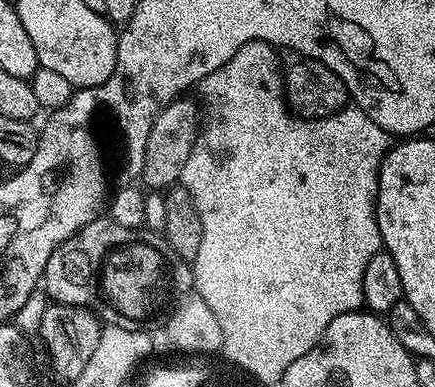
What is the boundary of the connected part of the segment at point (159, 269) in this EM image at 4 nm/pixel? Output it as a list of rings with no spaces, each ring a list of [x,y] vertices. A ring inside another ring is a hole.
[[[147,228],[133,230],[130,238],[108,246],[98,258],[98,288],[86,294],[80,306],[97,314],[105,325],[149,331],[149,326],[158,317],[161,319],[167,308],[191,293],[195,285],[191,263],[179,258],[165,237],[152,242],[152,235],[154,232]]]

